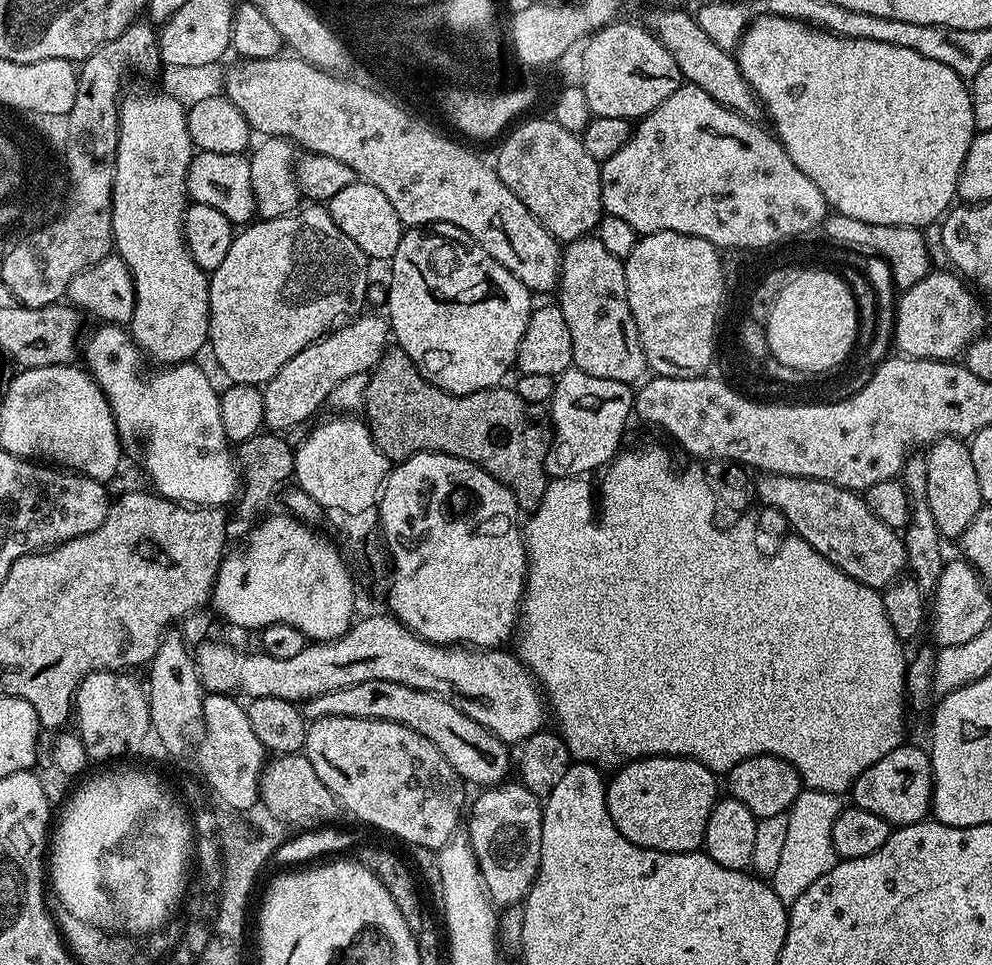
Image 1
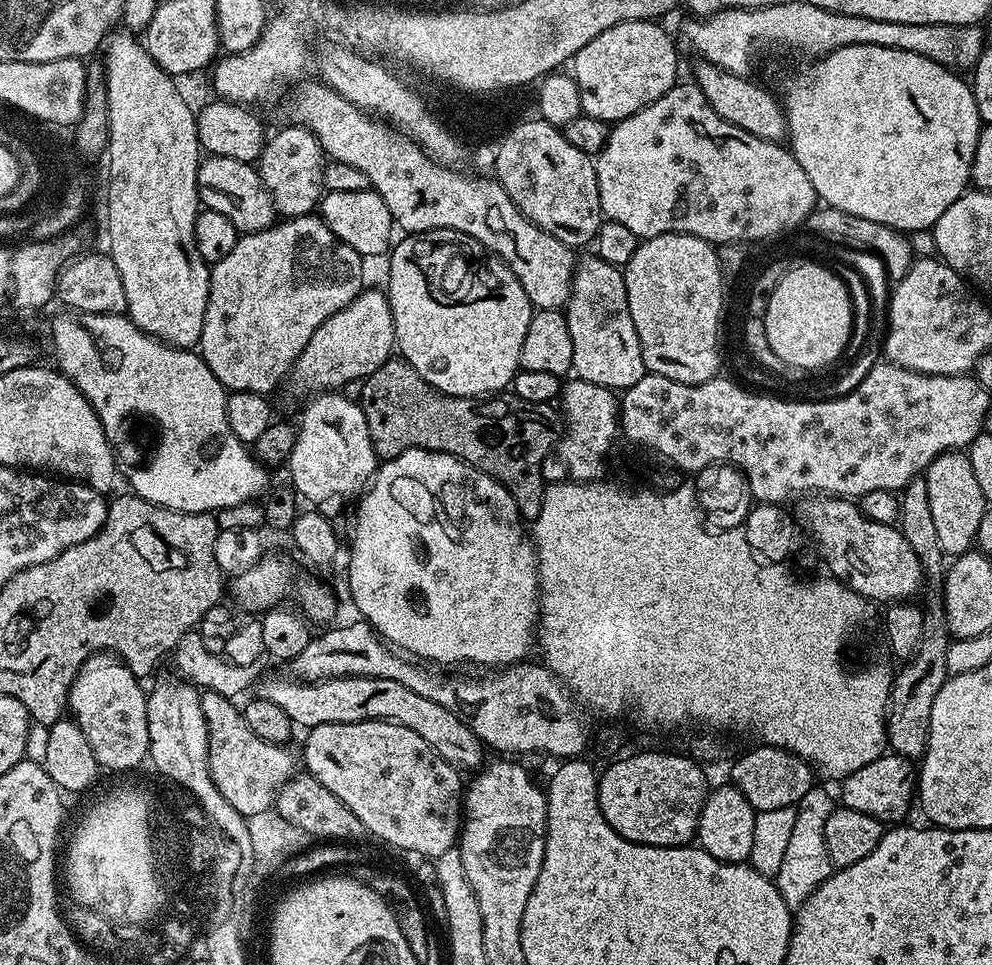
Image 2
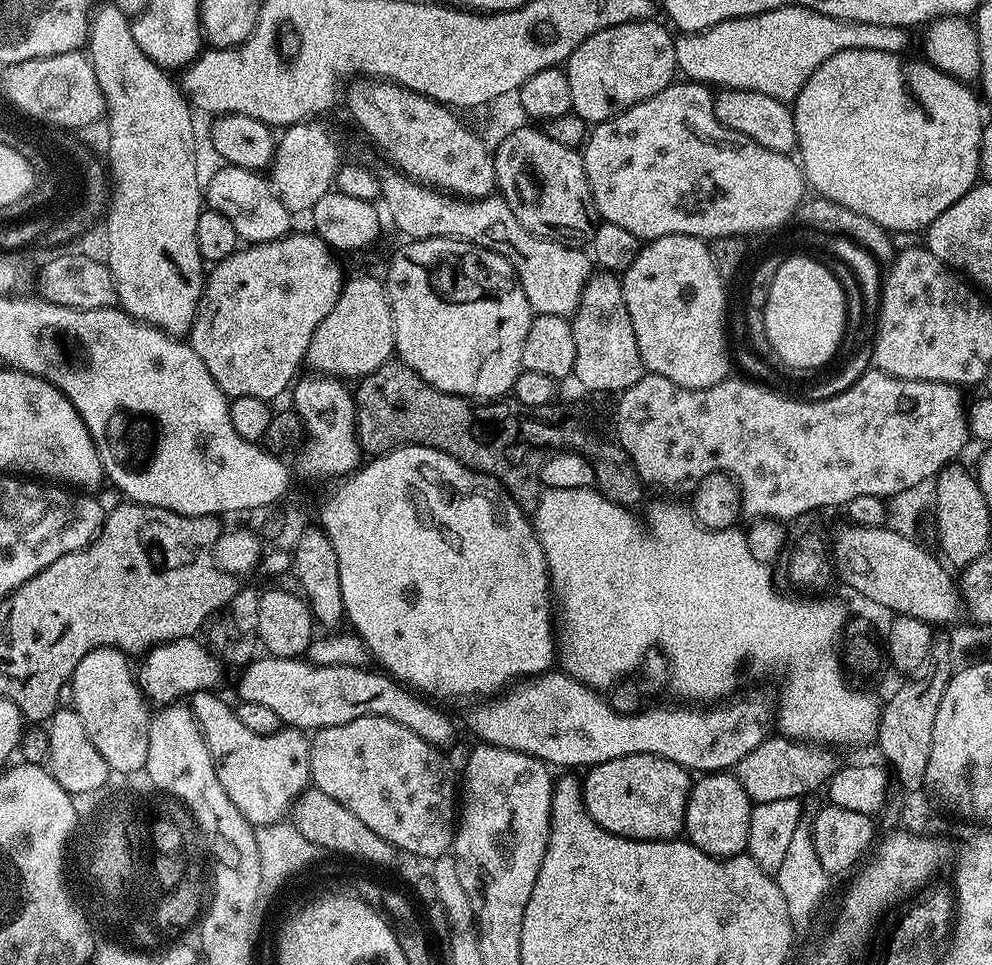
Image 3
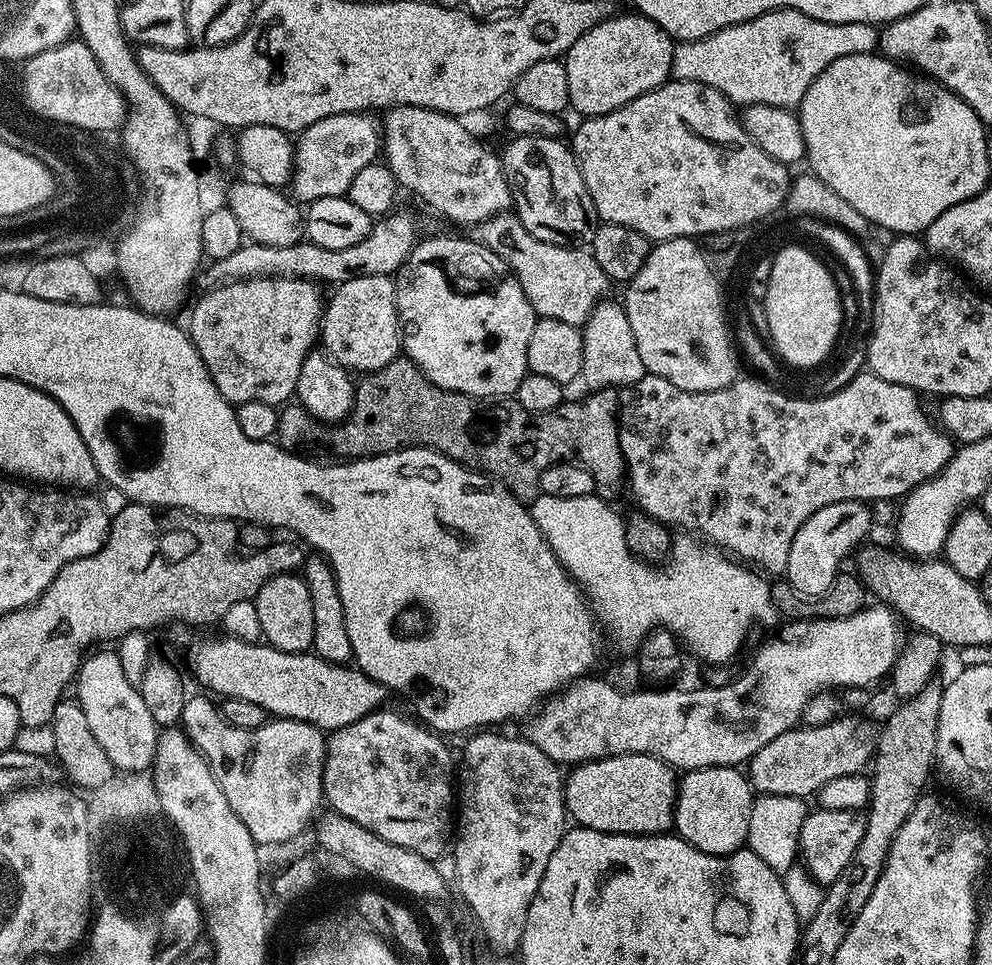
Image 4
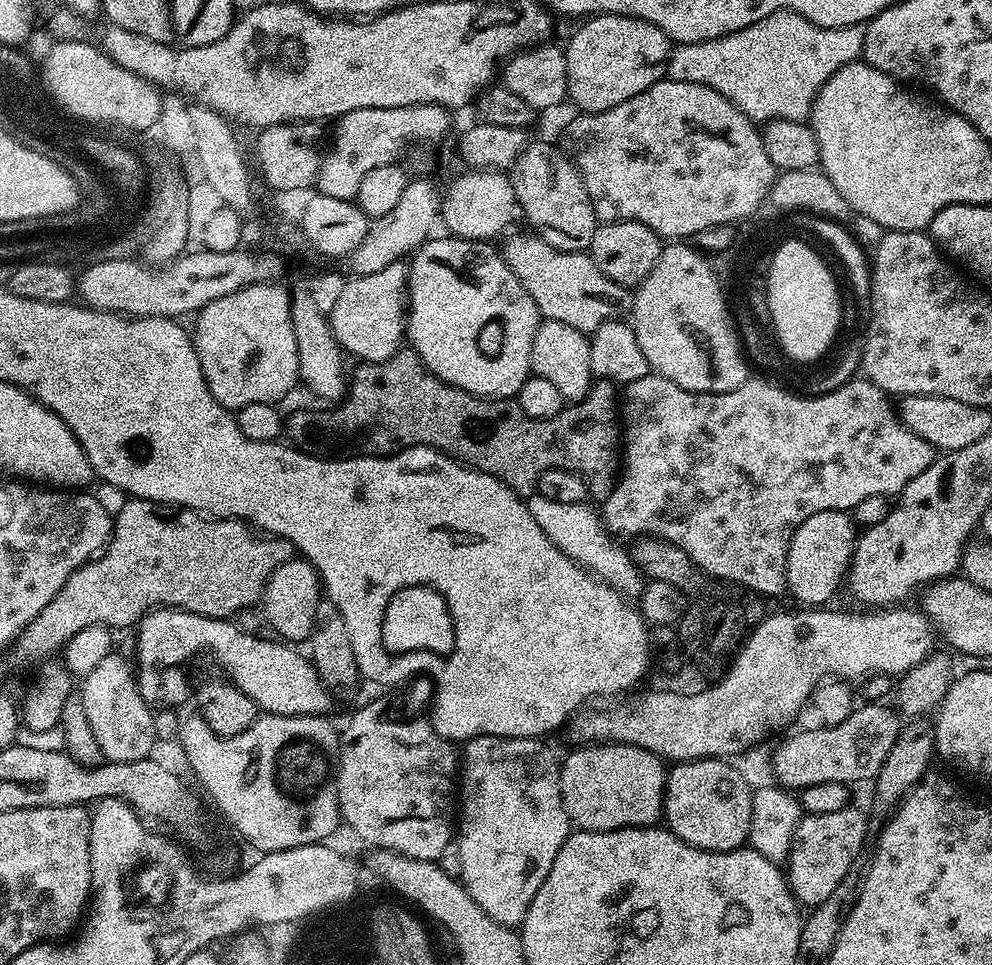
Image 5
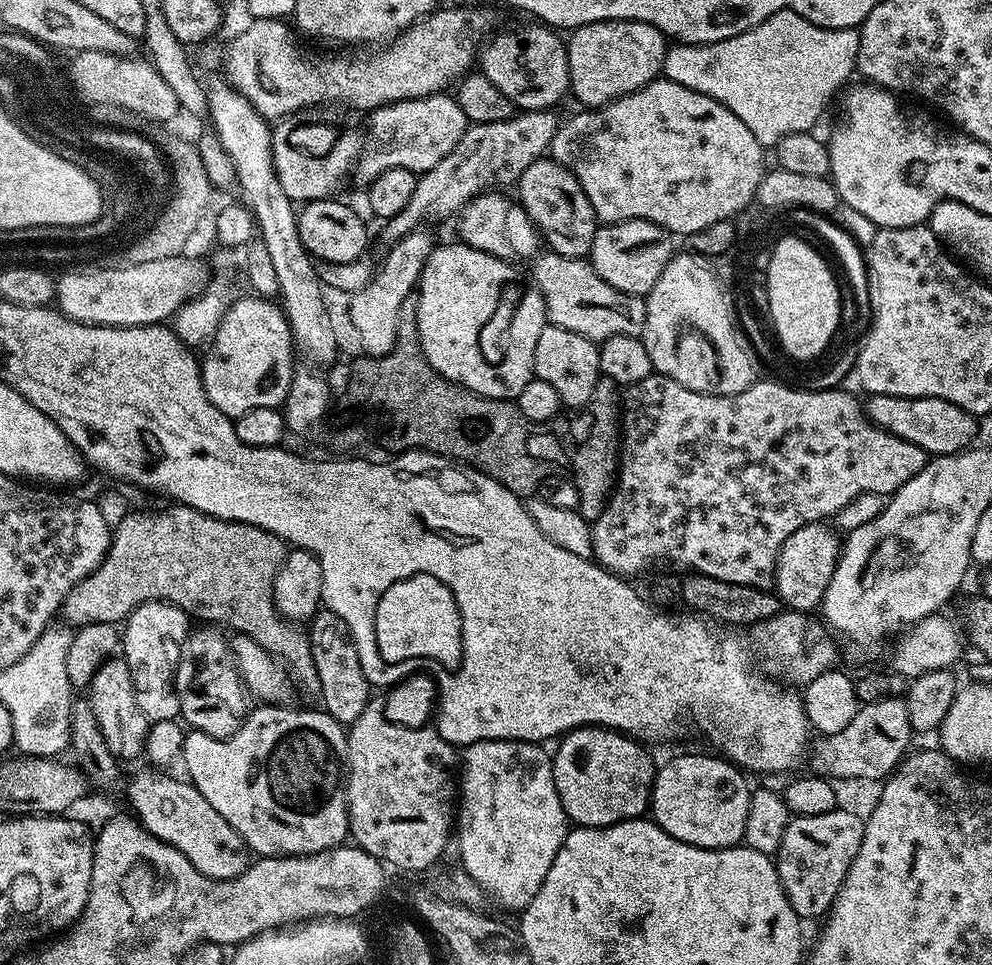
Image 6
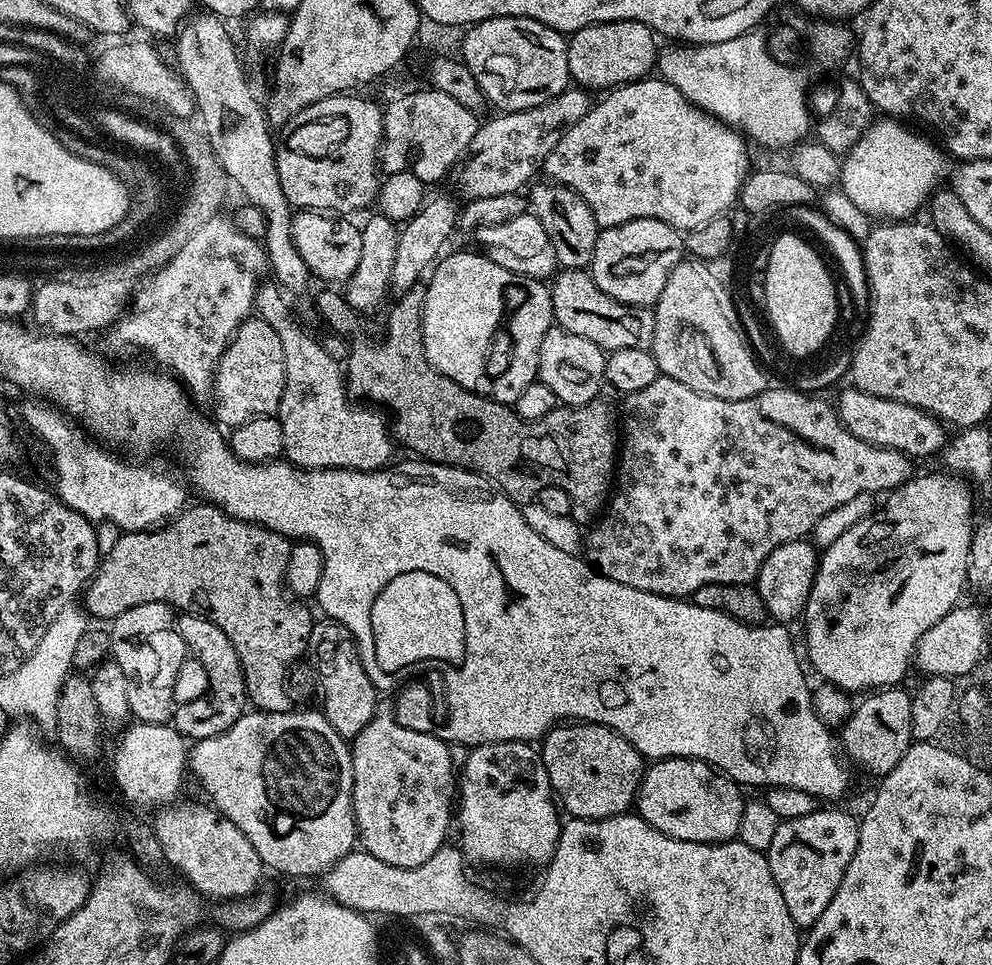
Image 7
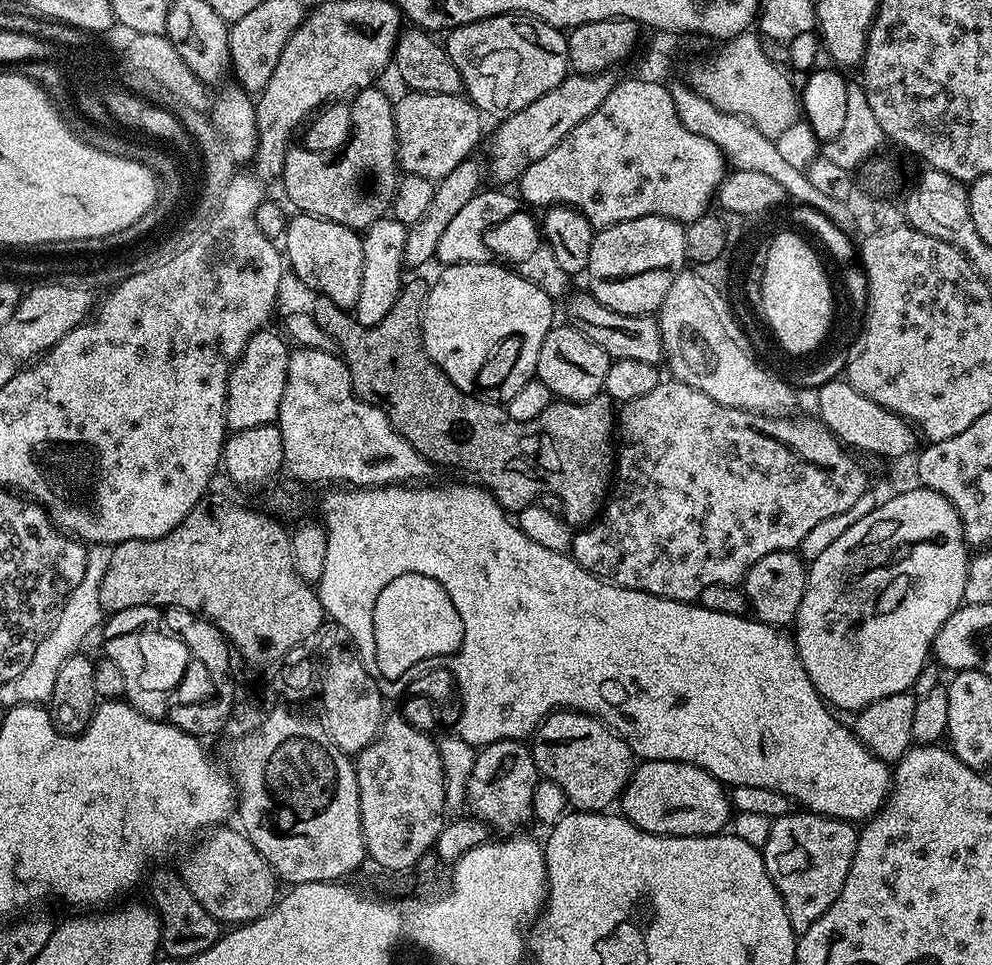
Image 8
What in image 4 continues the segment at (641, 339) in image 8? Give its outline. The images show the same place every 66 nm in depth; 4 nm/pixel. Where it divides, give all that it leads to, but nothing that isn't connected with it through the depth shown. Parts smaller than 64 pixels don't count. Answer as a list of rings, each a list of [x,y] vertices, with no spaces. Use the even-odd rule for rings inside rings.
[[[501,214],[483,220],[475,225],[474,232],[479,243],[508,263],[508,269],[516,275],[537,317],[583,326],[600,301],[609,295],[608,276],[602,266],[598,266],[591,251],[580,246],[542,242],[542,238],[534,238],[534,234],[530,234],[530,230],[526,230],[514,214]]]

